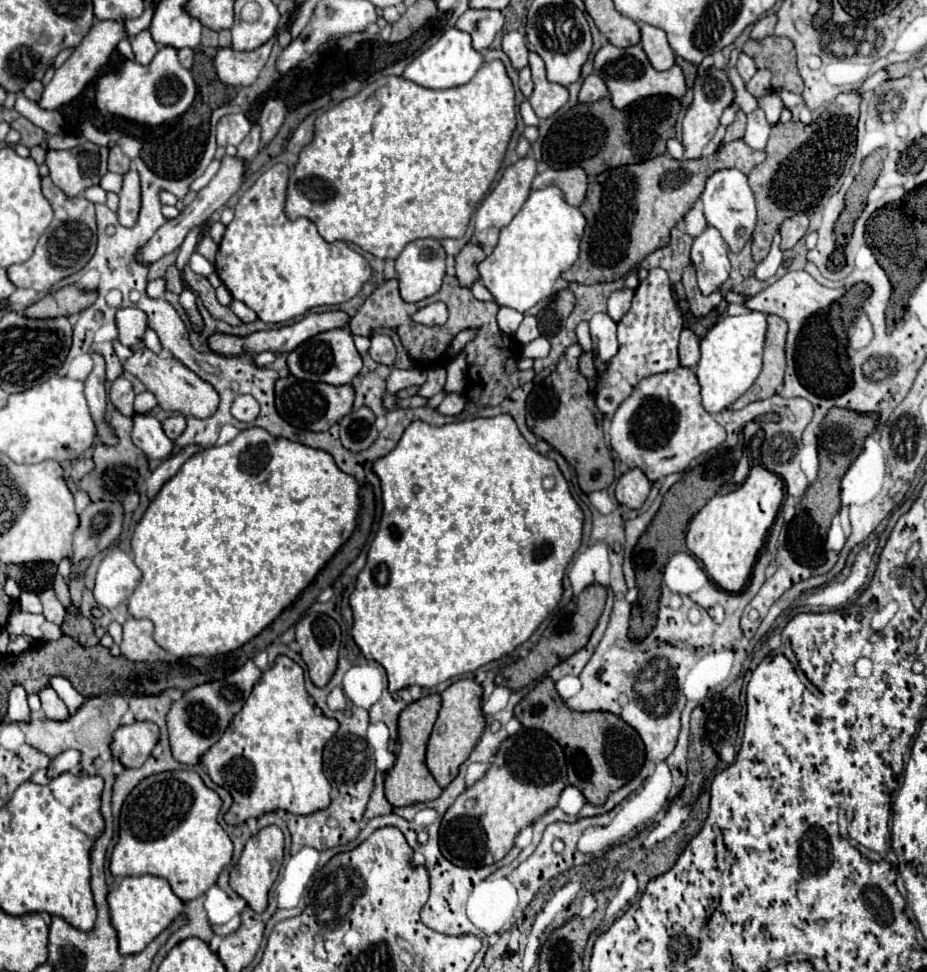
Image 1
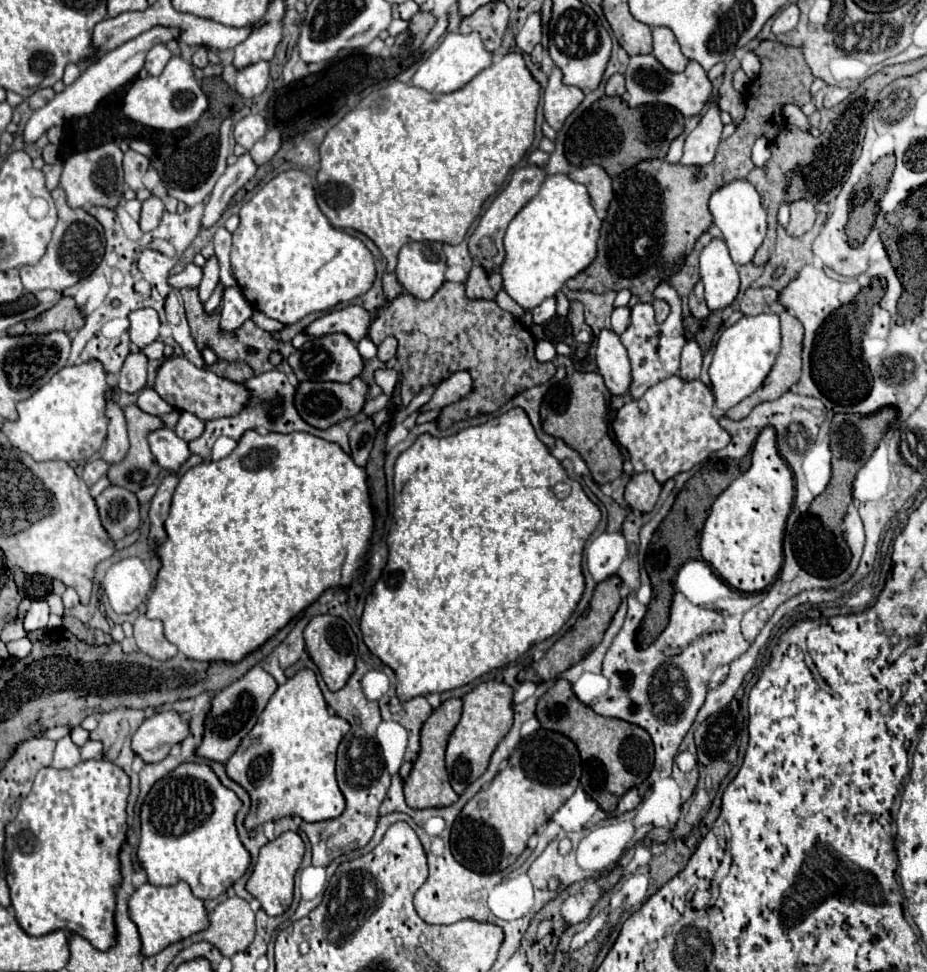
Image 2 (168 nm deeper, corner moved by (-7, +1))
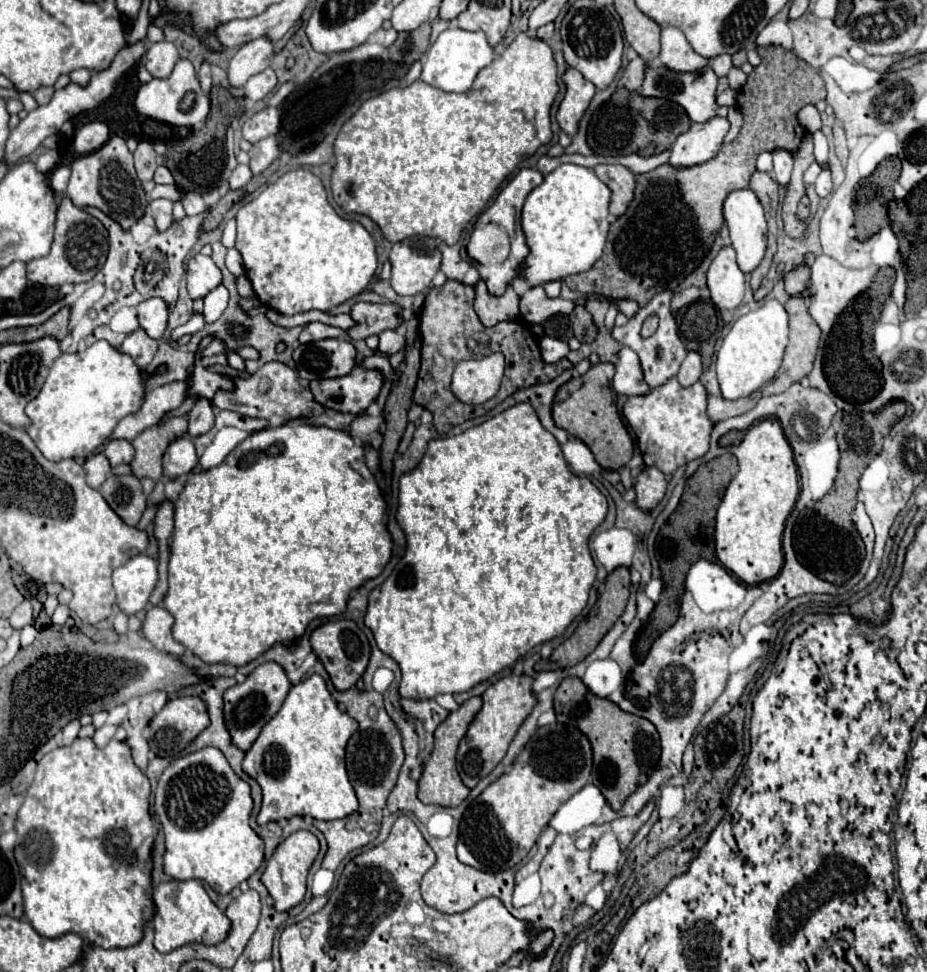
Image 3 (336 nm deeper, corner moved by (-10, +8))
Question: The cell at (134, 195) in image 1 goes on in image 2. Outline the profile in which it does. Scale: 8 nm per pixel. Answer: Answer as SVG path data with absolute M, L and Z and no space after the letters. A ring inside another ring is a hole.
M152 195L150 199L146 199L142 203L142 215L140 215L140 227L142 227L142 231L154 231L160 225L162 215L164 215L162 201L156 195Z

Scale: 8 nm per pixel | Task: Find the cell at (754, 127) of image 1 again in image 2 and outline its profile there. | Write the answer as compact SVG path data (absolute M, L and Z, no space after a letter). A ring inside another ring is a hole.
M760 137L758 141L756 141L756 145L754 145L754 149L752 149L752 163L756 165L756 167L764 167L766 165L766 161L770 159L770 141L768 139L764 139L764 137Z

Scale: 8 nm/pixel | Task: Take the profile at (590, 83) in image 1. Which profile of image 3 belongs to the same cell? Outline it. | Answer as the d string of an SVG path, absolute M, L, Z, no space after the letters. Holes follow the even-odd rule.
M635 58L627 64L627 68L623 70L623 76L619 80L619 84L627 90L639 90L641 82L643 82L643 70L645 70L645 60L643 58Z

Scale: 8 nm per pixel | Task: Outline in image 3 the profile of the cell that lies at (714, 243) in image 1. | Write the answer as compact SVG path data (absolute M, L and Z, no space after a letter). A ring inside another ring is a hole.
M725 246L719 250L707 270L707 288L713 304L723 310L733 310L741 304L745 292L745 276L735 262L735 250Z

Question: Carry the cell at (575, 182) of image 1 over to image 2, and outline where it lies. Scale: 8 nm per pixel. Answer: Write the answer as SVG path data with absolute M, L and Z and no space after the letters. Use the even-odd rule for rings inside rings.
M588 165L588 167L580 167L572 173L568 173L574 181L582 183L588 187L588 193L592 197L592 205L596 209L596 213L604 219L606 211L610 207L610 201L614 197L612 191L612 179L608 177L608 173L600 167L600 165Z

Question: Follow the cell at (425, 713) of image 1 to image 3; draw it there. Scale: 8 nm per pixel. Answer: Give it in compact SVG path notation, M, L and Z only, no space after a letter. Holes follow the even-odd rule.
M469 698L457 710L453 710L449 714L449 718L445 718L445 722L441 722L441 726L437 726L433 754L431 754L429 762L425 764L423 774L421 774L419 782L417 782L419 784L417 796L419 796L421 802L425 802L425 804L437 804L437 806L459 806L467 798L469 788L461 782L461 778L457 774L455 752L457 752L459 740L465 736L467 726L471 724L471 720L475 718L475 714L479 712L479 708L481 708L481 698Z

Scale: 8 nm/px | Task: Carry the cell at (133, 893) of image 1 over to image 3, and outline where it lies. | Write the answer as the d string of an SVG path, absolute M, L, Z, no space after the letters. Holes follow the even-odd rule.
M199 880L161 882L153 888L151 898L155 904L155 914L151 922L155 928L155 948L159 952L171 952L189 942L217 944L229 932L229 918L211 902Z

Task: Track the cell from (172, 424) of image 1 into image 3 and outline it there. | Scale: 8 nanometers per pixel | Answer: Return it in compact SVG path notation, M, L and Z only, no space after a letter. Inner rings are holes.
M205 398L197 400L195 406L191 408L187 420L189 420L187 434L189 434L191 438L209 432L209 430L213 428L213 406L211 406L211 402L205 400Z

